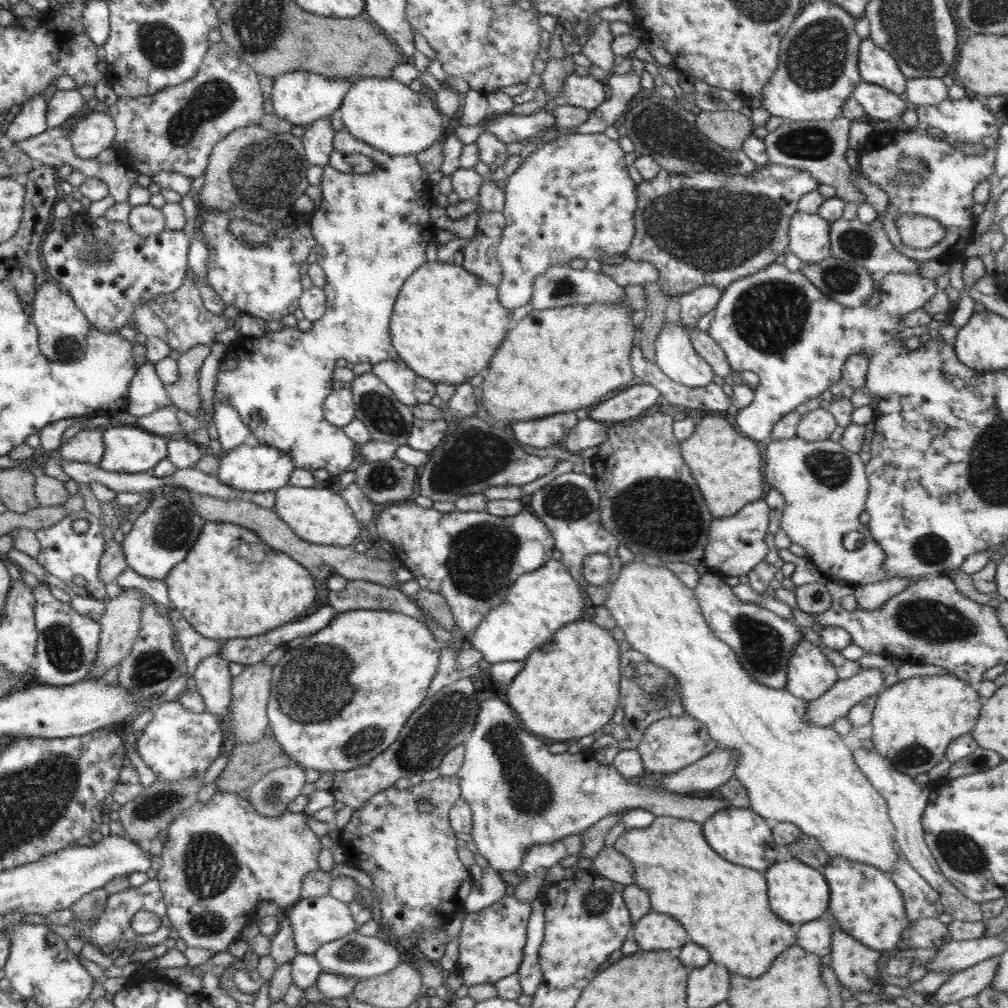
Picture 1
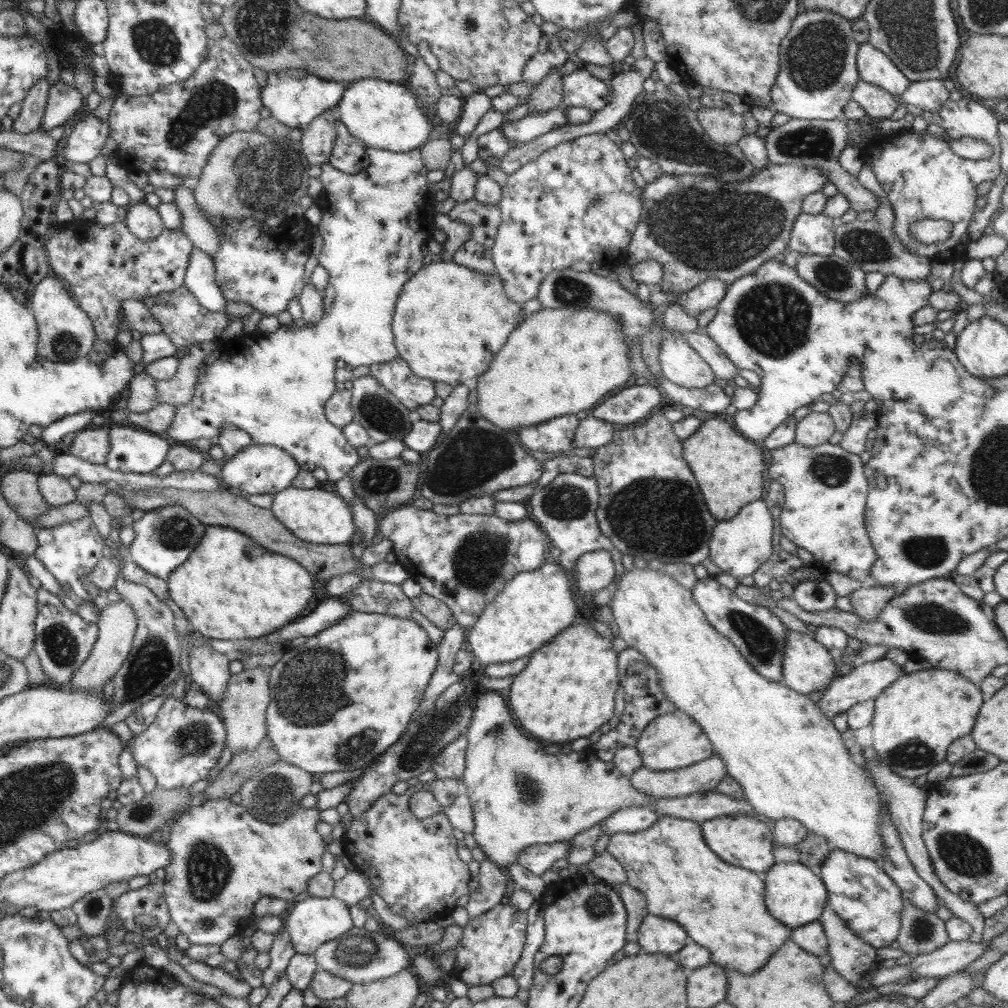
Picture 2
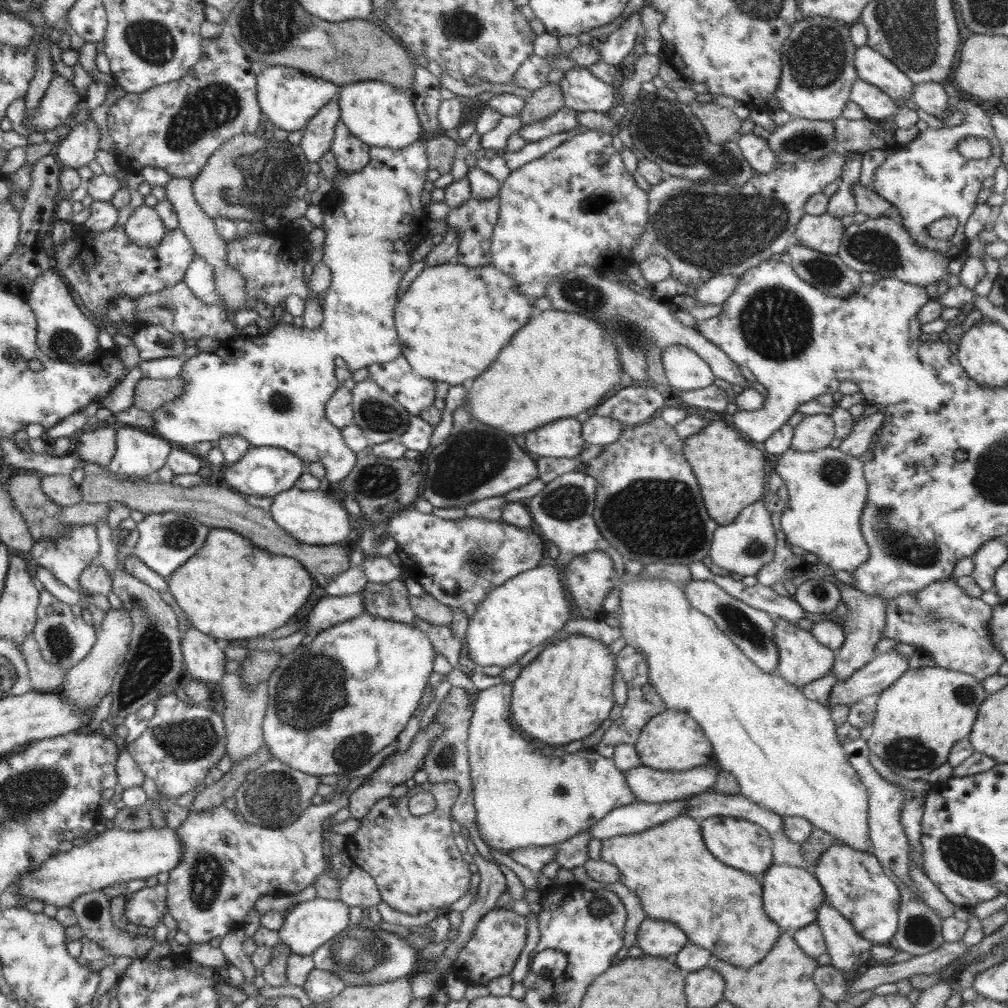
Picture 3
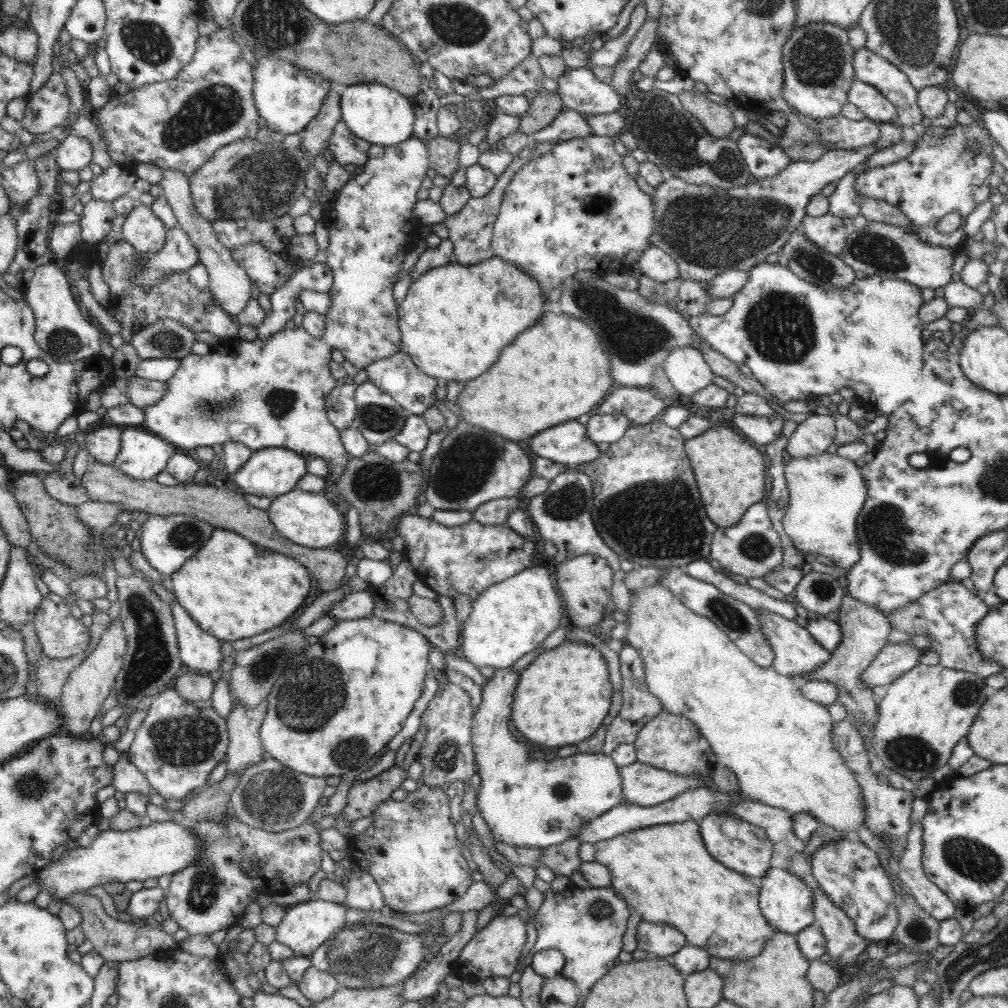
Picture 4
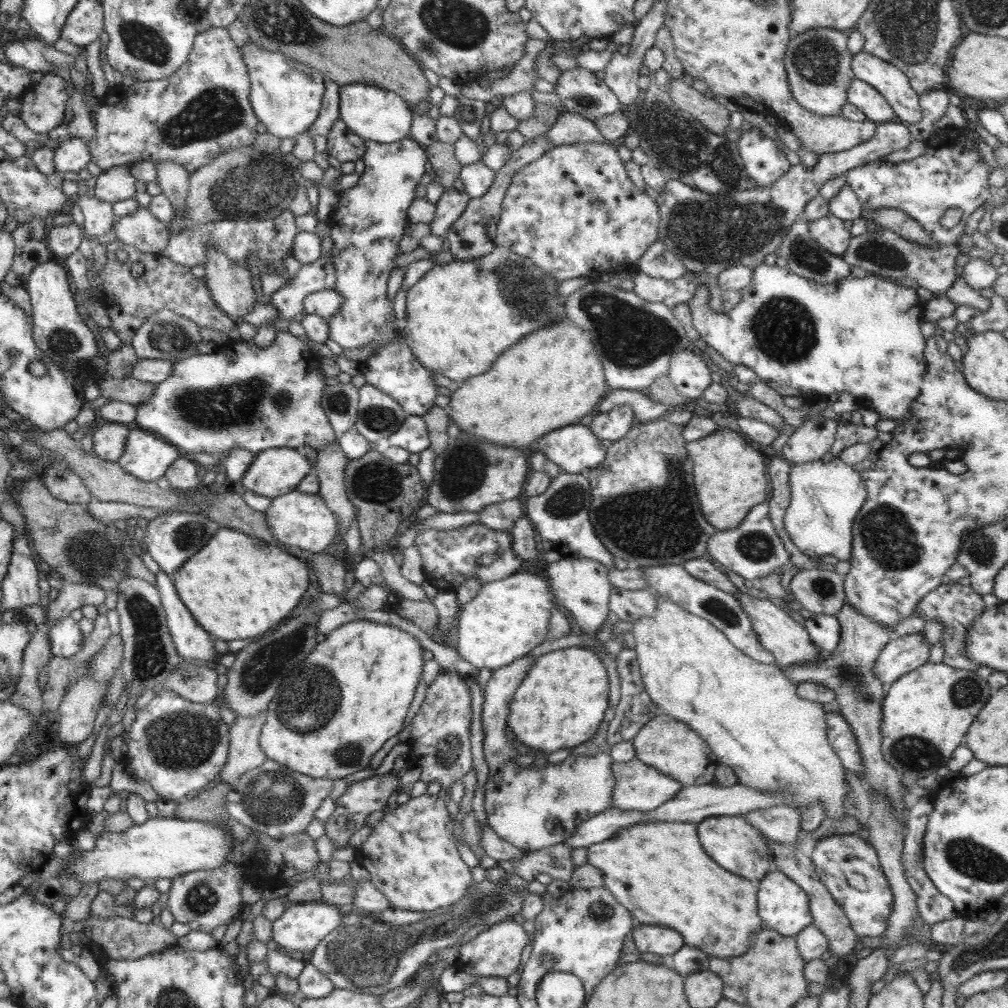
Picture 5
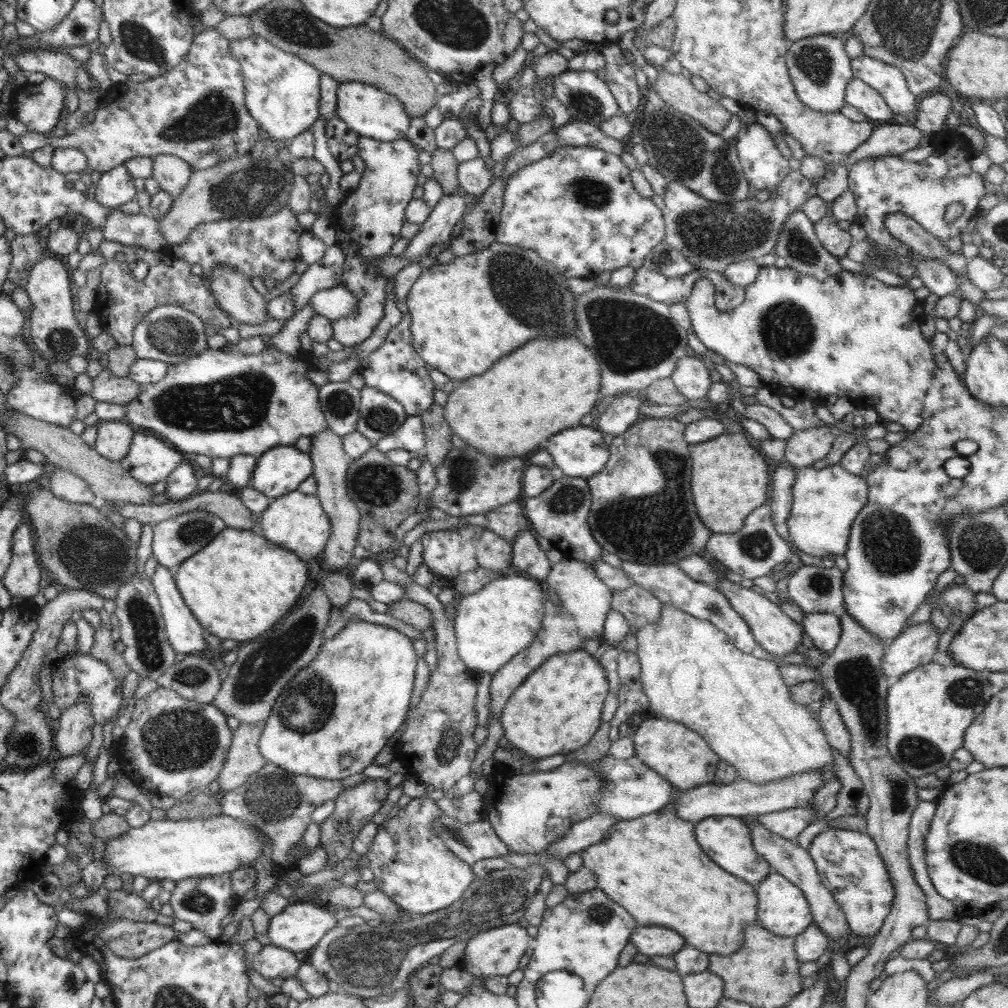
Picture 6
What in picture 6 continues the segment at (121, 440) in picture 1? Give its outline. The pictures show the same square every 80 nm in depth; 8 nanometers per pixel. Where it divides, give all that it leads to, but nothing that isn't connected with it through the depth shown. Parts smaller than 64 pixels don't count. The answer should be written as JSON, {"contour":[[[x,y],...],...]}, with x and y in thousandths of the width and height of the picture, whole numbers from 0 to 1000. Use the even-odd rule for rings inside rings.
{"contour":[[[136,426],[120,464],[145,482],[163,478],[183,458],[181,449],[161,435]]]}

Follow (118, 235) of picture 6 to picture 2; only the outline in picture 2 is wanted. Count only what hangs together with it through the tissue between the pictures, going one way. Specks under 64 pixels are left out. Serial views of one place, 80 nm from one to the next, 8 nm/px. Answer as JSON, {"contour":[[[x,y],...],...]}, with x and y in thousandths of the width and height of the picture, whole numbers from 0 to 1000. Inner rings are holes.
{"contour":[[[144,200],[128,203],[123,219],[129,230],[139,238],[151,238],[164,227],[155,206]]]}

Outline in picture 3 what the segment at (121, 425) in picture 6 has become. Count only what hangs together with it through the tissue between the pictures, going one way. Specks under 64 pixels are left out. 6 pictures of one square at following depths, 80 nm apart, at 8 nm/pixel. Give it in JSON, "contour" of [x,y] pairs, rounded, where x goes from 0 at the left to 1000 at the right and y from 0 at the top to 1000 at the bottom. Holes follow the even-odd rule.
{"contour":[[[109,424],[83,426],[72,435],[72,441],[75,446],[70,449],[78,455],[106,464],[115,448],[115,428]]]}

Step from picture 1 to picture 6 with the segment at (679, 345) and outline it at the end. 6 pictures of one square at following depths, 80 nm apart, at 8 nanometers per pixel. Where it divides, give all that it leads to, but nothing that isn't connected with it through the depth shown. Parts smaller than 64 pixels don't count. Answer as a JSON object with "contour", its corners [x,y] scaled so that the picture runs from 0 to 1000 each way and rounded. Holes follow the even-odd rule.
{"contour":[[[678,353],[671,358],[666,376],[670,384],[682,395],[691,396],[701,393],[702,386],[707,380],[703,367],[693,353]]]}

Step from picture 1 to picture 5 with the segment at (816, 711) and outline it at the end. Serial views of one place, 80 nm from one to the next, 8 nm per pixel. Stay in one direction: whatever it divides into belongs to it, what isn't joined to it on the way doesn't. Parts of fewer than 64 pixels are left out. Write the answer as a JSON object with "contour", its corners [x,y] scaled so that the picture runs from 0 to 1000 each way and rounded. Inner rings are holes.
{"contour":[[[915,626],[885,632],[871,650],[866,668],[875,677],[886,678],[896,669],[921,658],[924,643]]]}

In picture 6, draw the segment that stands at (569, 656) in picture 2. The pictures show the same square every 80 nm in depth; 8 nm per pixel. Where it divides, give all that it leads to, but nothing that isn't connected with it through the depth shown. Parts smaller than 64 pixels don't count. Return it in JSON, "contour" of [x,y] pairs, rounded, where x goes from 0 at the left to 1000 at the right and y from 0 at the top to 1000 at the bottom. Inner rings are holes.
{"contour":[[[575,644],[549,649],[529,665],[505,691],[496,712],[500,724],[499,730],[506,734],[510,742],[516,742],[518,746],[531,753],[549,748],[562,749],[584,738],[589,726],[595,720],[599,693],[603,687],[602,667],[585,648]]]}

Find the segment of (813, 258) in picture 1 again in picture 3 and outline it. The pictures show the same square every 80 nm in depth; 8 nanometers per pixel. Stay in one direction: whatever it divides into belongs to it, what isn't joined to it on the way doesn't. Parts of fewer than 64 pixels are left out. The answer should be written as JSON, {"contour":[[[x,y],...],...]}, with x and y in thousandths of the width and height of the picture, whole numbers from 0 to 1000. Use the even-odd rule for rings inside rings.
{"contour":[[[820,210],[812,214],[798,211],[789,228],[789,240],[815,252],[830,252],[837,223],[833,215]]]}

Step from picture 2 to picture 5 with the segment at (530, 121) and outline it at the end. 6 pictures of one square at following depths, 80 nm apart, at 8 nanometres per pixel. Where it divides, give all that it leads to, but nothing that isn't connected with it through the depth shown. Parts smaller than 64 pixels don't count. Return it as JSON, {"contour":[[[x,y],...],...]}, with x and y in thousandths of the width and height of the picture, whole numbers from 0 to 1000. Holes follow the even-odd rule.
{"contour":[[[563,110],[555,113],[555,117],[548,123],[548,127],[539,135],[547,139],[550,146],[557,143],[571,143],[575,140],[578,142],[603,142],[605,146],[609,147],[607,140],[599,138],[587,120]]]}

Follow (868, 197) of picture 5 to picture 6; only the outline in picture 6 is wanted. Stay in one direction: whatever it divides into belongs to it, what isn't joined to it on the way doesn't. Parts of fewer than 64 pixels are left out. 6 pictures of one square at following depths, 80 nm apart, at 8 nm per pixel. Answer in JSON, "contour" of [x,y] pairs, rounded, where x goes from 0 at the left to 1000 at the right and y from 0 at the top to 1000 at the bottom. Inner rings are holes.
{"contour":[[[952,139],[944,141],[942,148],[937,153],[929,153],[929,151],[918,157],[917,160],[907,161],[905,159],[897,159],[892,155],[870,155],[870,157],[860,157],[846,163],[842,163],[841,187],[846,190],[850,202],[850,218],[857,225],[860,237],[869,242],[871,246],[879,246],[885,248],[894,248],[895,240],[887,236],[879,227],[877,215],[880,212],[895,211],[908,218],[919,230],[925,232],[929,236],[938,240],[942,235],[946,236],[957,230],[961,218],[970,212],[966,210],[966,206],[970,207],[970,200],[977,193],[976,186],[977,176],[968,172],[962,166],[962,159],[965,151],[960,145]],[[946,200],[956,203],[956,212],[952,212],[945,220],[938,218],[938,208],[940,204]]]}

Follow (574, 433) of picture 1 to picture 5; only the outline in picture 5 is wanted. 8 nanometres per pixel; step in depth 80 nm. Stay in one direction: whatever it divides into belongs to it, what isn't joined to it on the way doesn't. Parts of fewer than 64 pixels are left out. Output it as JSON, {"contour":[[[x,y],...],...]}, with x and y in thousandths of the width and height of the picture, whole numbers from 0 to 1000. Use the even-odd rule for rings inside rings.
{"contour":[[[610,403],[601,410],[594,410],[585,421],[587,429],[595,437],[611,438],[617,435],[631,418],[626,403]]]}

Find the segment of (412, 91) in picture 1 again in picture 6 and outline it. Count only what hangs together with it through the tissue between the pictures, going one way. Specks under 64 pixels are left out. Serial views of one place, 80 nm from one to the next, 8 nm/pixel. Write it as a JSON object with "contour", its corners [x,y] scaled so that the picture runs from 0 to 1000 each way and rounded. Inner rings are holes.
{"contour":[[[337,81],[334,87],[334,111],[337,117],[356,136],[364,136],[377,141],[402,138],[406,129],[407,117],[400,103],[392,95],[365,82]]]}

